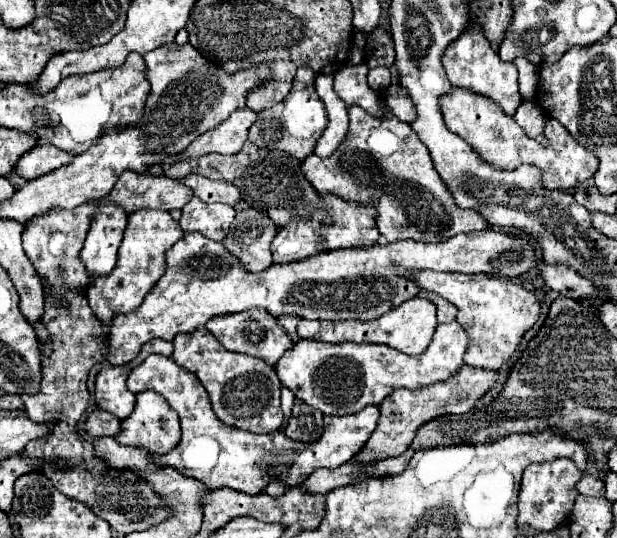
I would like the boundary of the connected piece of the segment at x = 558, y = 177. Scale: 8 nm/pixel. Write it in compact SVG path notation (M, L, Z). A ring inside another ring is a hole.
M453 88L451 94L445 94L441 98L441 110L447 128L461 136L467 144L471 144L471 148L493 168L515 170L521 164L533 164L541 170L541 182L549 190L575 188L577 184L583 184L597 172L597 158L581 144L577 144L577 140L567 132L567 128L563 128L563 124L555 120L547 120L543 136L549 144L543 146L537 140L529 138L511 116L499 110L497 104L471 90Z

